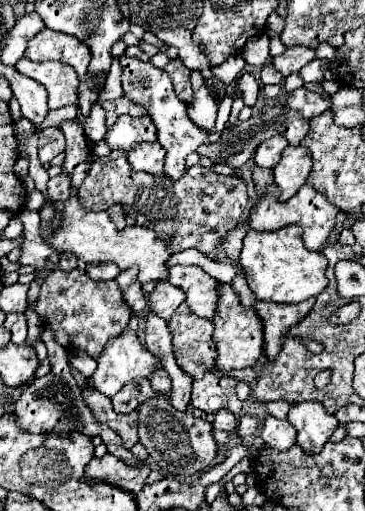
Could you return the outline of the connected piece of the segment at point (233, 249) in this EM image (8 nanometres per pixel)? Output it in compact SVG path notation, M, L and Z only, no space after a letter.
M242 219L242 221L244 221L244 223L242 223L238 229L230 231L230 235L224 239L224 253L226 253L230 259L234 259L236 263L238 263L238 255L240 255L240 249L242 249L242 237L248 233L246 219Z

